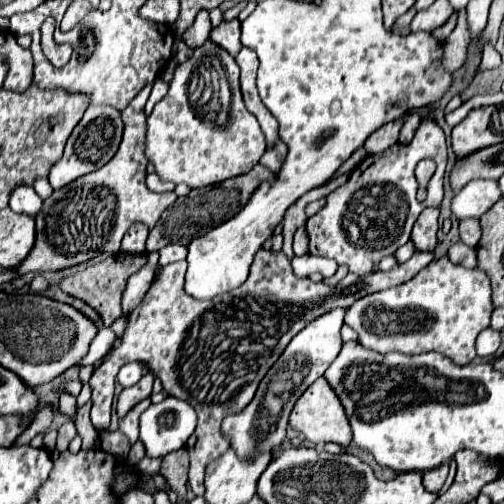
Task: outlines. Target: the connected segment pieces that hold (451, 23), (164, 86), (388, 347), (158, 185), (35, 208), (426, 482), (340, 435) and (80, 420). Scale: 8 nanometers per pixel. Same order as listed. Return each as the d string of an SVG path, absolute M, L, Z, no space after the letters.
M453 13L450 19L442 27L439 27L432 32L432 36L439 41L444 41L448 37L448 35L450 35L450 33L454 30L457 24L457 18L458 13Z
M158 75L158 79L154 81L154 87L152 87L150 99L148 99L148 103L146 103L146 115L152 113L154 105L156 105L156 103L166 95L166 91L168 91L168 83L162 79L162 75Z
M442 257L438 261L432 261L428 267L424 267L414 279L410 279L404 285L370 293L356 303L352 303L346 309L344 321L358 333L358 341L374 349L378 353L404 353L404 355L422 355L428 351L438 351L452 359L456 365L468 365L476 357L474 341L480 331L484 331L490 325L490 313L492 313L492 299L490 299L490 279L484 271L478 269L466 269L462 265L454 265L448 261L448 257Z
M148 173L146 177L146 183L152 191L172 191L174 189L174 183L166 183L166 181L160 181L160 177L156 173Z
M20 185L14 189L14 193L10 197L10 209L14 213L24 213L24 215L36 217L38 211L42 209L42 199L36 195L36 191L32 187Z
M442 464L433 470L427 471L423 475L423 485L428 491L438 492L444 485L449 472L448 464Z
M324 377L322 379L316 379L304 391L304 395L296 401L296 405L294 405L292 413L290 413L290 427L296 429L296 431L300 431L312 443L328 443L328 441L334 441L334 443L346 447L352 441L352 431L350 431L348 419L344 415L344 409L342 409L336 393L332 391L332 387L328 385L328 381Z
M91 401L82 406L82 409L76 411L76 429L78 429L78 435L82 439L82 449L96 449L100 447L100 439L98 439L98 433L92 425L90 420L90 410L92 407Z

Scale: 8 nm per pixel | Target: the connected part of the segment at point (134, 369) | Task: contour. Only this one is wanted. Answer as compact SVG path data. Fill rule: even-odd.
M128 363L128 365L124 365L124 367L120 369L120 373L118 373L118 383L120 383L122 387L130 387L130 385L138 383L140 377L142 377L140 365L138 365L138 363Z

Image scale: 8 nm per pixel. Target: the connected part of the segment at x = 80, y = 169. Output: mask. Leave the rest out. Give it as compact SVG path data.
M92 105L92 107L88 107L84 117L80 119L78 127L74 127L72 135L68 137L68 143L66 143L62 159L50 169L50 175L48 175L50 185L54 189L60 189L60 187L72 183L78 177L104 167L114 157L114 153L118 151L120 139L122 139L122 119L120 119L118 109L108 107L108 105Z

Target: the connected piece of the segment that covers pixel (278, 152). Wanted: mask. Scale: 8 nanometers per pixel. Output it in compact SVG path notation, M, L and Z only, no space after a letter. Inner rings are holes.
M278 141L272 149L266 149L266 153L260 157L260 163L264 167L270 167L272 173L278 173L284 159L286 159L286 145L282 141Z

